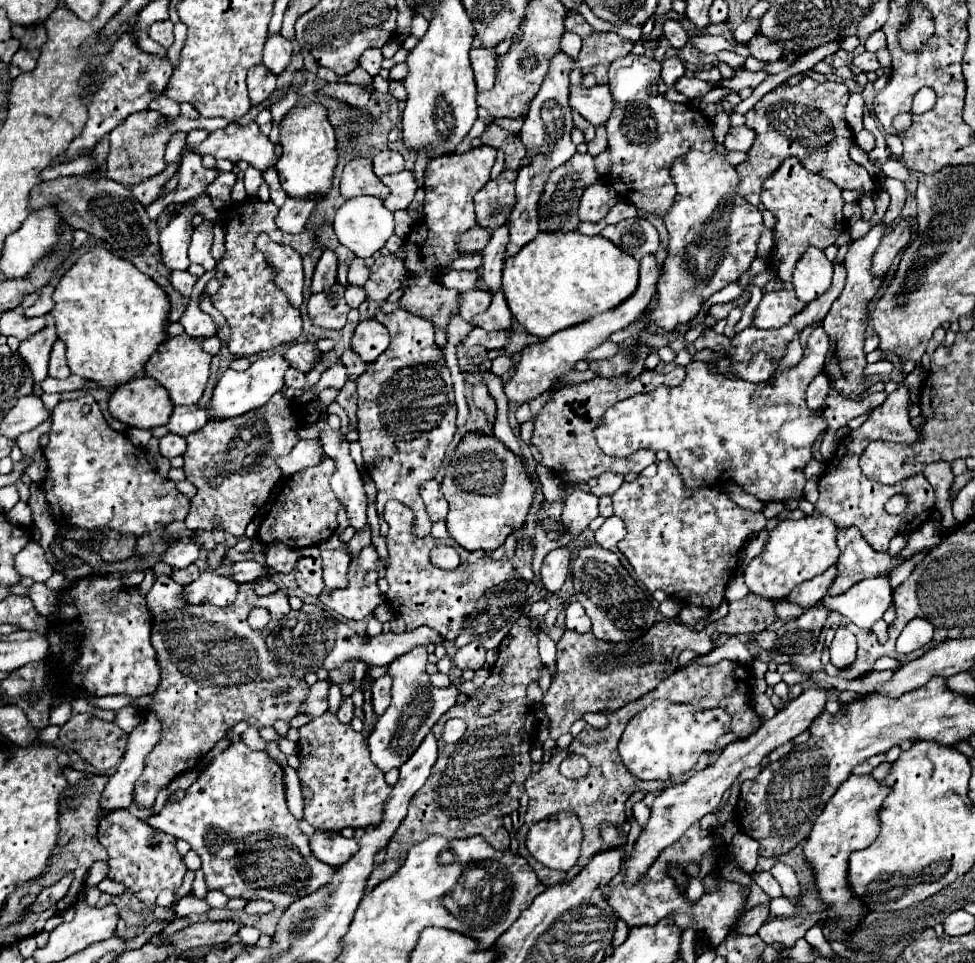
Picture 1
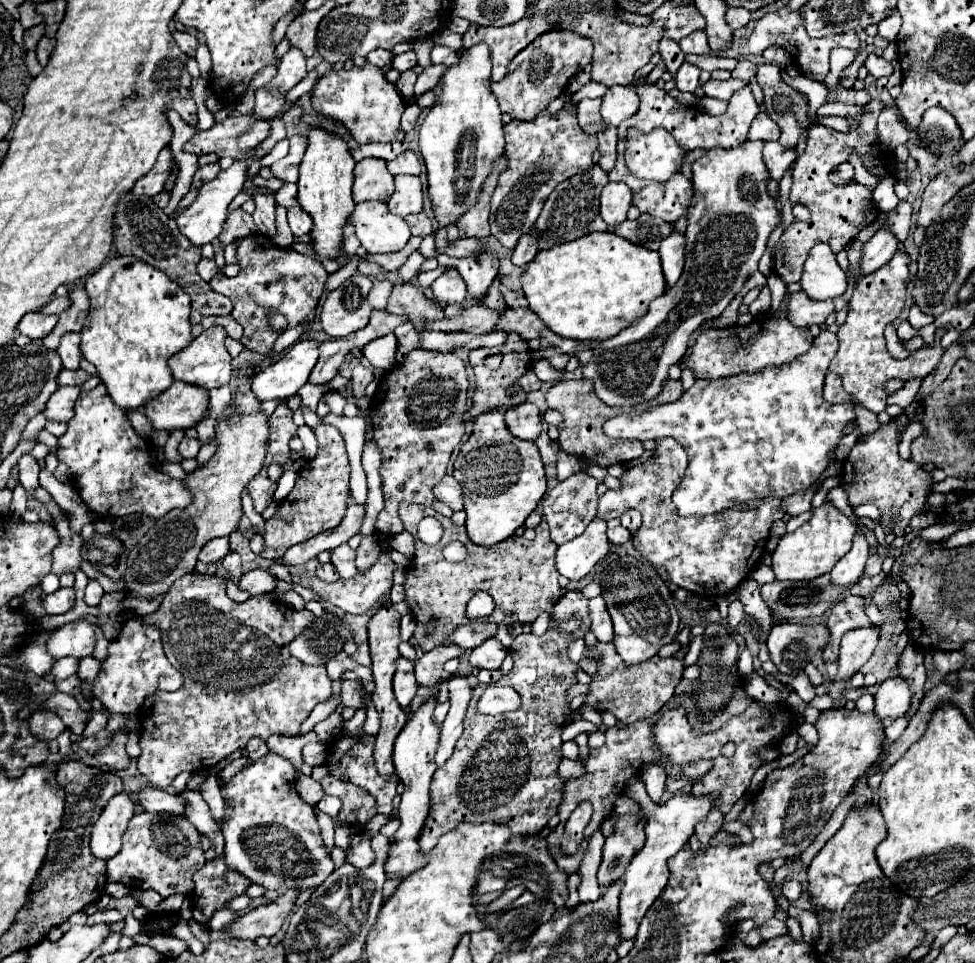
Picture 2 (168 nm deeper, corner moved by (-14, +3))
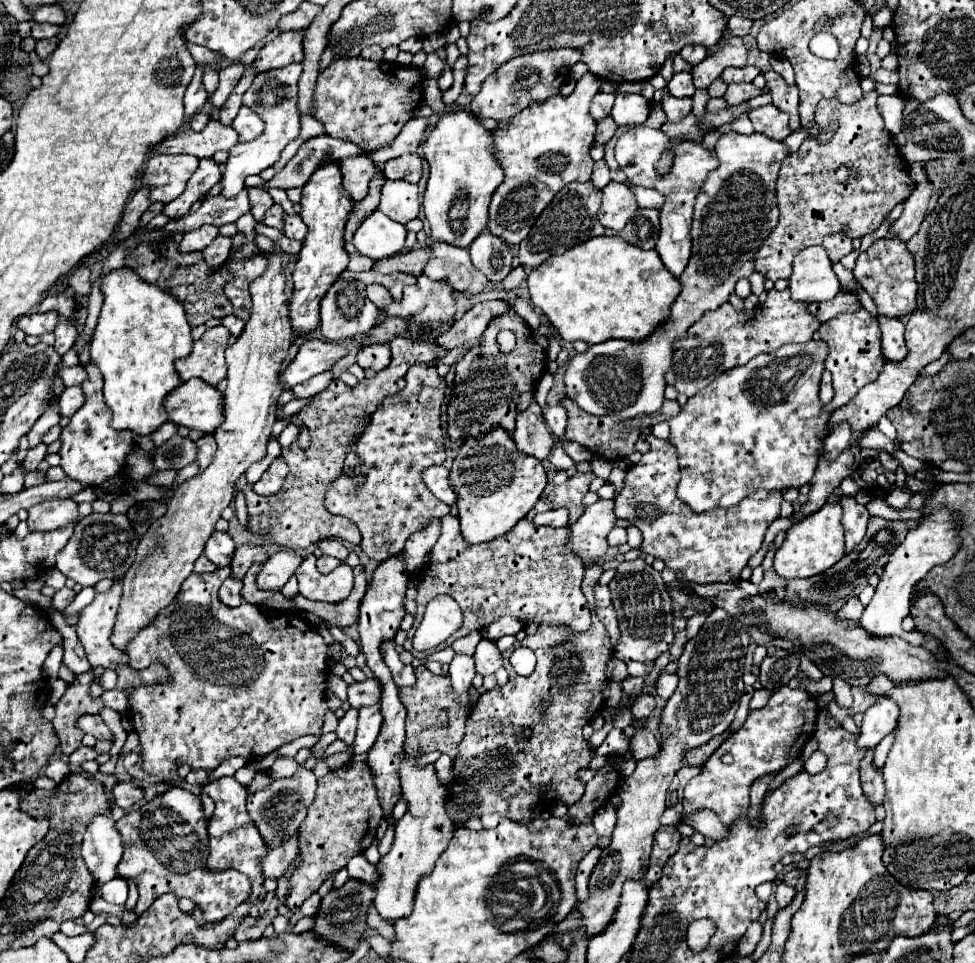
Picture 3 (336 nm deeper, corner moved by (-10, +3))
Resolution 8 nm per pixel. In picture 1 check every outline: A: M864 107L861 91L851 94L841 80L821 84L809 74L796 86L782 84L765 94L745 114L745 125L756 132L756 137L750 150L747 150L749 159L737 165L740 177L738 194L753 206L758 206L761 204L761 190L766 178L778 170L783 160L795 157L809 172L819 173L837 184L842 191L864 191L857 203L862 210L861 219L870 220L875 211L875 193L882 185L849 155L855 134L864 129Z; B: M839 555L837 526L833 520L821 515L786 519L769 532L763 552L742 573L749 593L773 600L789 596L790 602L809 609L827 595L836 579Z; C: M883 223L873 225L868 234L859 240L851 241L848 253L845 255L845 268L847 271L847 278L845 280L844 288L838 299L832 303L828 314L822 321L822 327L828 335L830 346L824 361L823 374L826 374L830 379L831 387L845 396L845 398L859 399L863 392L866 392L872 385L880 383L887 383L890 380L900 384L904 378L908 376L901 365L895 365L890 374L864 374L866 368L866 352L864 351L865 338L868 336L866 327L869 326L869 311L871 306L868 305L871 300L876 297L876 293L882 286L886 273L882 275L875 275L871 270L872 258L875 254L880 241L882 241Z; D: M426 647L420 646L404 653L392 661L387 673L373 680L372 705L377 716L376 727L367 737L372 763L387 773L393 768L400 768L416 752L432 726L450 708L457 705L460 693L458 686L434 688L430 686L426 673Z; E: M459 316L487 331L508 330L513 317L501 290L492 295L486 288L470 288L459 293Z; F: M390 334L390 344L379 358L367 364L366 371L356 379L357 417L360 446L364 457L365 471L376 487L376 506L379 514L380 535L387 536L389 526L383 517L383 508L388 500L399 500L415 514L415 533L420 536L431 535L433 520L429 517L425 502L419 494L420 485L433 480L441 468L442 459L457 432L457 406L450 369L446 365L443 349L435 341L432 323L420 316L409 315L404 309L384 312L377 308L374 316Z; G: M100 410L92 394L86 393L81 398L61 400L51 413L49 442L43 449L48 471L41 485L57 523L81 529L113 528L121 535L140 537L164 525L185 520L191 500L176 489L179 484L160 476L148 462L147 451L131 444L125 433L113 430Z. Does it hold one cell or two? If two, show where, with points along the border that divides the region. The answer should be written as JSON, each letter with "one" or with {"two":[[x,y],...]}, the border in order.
{"A":{"two":[[850,93],[843,108],[843,115],[854,134]]},"B":{"two":[[836,564],[833,563],[819,574],[799,583],[789,595]]},"C":"one","D":{"two":[[386,673],[391,678],[390,702],[383,714],[377,717]]},"E":{"two":[[493,295],[487,307],[477,314],[470,323]]},"F":"one","G":"one"}

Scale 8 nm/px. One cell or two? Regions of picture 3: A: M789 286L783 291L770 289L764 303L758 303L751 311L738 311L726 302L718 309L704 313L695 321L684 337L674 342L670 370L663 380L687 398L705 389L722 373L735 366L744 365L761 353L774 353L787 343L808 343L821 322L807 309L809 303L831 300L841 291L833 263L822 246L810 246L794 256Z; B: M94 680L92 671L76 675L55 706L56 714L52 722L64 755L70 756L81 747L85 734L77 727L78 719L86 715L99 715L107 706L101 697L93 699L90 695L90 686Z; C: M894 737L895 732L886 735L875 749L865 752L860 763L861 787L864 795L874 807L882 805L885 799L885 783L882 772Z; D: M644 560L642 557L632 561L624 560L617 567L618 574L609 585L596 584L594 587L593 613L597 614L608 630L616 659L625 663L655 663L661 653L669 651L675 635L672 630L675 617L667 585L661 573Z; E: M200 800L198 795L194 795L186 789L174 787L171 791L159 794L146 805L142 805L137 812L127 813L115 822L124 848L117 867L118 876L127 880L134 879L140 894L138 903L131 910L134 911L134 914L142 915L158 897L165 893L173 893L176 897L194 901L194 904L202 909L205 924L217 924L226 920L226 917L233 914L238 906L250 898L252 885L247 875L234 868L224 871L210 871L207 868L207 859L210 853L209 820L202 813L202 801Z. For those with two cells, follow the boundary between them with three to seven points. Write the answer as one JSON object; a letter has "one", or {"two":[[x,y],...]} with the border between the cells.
{"A":{"two":[[788,288],[790,296],[794,300],[800,300],[807,304]]},"B":"one","C":{"two":[[873,750],[871,765],[876,771],[881,773]]},"D":{"two":[[609,585],[611,602],[617,616],[620,632],[615,647]]},"E":"one"}

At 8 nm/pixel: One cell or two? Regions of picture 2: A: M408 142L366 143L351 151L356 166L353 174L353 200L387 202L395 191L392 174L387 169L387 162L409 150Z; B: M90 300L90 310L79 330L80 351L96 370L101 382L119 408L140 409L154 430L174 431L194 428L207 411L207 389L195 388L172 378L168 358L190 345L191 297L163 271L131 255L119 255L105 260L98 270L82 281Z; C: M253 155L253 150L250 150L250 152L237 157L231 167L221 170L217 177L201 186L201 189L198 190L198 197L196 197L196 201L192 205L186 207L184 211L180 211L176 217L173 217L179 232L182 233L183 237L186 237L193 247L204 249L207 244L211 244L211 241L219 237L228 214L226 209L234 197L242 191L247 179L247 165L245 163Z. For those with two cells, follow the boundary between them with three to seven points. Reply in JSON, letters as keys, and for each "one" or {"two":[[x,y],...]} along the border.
{"A":{"two":[[356,161],[366,157],[376,157],[387,161]]},"B":{"two":[[174,381],[150,398],[140,409]]},"C":"one"}

